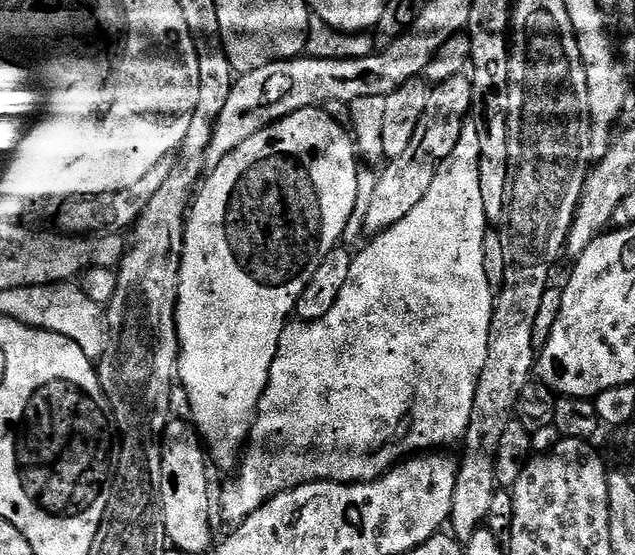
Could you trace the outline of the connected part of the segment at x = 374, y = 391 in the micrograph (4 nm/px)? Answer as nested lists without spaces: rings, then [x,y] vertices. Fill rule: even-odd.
[[[466,124],[463,128],[459,144],[455,144],[455,152],[451,152],[448,162],[442,162],[441,167],[437,169],[435,180],[431,180],[431,192],[427,192],[427,196],[423,196],[423,200],[419,200],[419,204],[415,204],[415,208],[411,208],[409,215],[399,220],[399,224],[374,237],[373,243],[366,250],[353,254],[351,276],[347,284],[343,284],[343,292],[339,292],[335,308],[331,308],[331,312],[327,312],[327,316],[319,320],[301,322],[298,330],[293,324],[286,325],[284,332],[281,333],[277,355],[272,364],[269,387],[265,390],[261,408],[253,423],[251,435],[253,454],[247,455],[246,458],[244,455],[239,466],[241,479],[237,482],[237,490],[227,491],[225,503],[221,506],[227,521],[240,524],[277,494],[282,494],[285,490],[294,490],[295,487],[308,482],[374,482],[382,474],[393,469],[398,462],[418,452],[449,448],[452,442],[460,443],[464,439],[471,424],[481,373],[487,364],[495,305],[495,292],[487,280],[485,267],[485,236],[491,223],[485,216],[483,192],[479,186],[482,131],[474,126]]]

